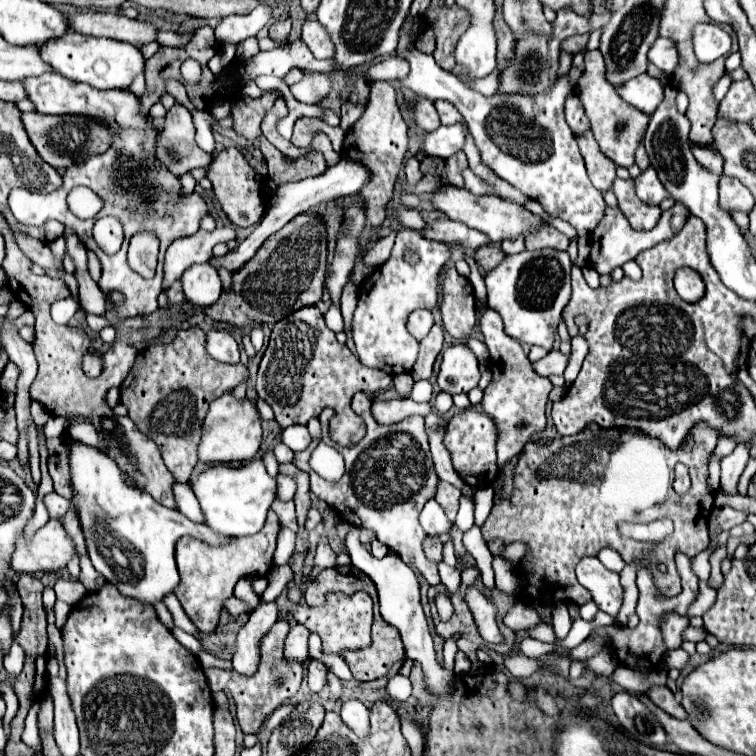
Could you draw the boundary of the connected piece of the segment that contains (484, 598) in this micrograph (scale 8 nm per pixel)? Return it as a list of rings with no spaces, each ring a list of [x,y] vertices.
[[[468,586],[466,594],[464,594],[464,602],[468,604],[468,608],[474,614],[480,636],[486,642],[502,644],[504,636],[500,634],[498,624],[496,624],[496,604],[492,602],[492,598],[486,592],[478,590],[476,586]]]

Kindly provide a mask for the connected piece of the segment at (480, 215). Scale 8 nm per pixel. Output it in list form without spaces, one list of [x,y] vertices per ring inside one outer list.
[[[442,184],[436,192],[432,192],[430,202],[436,210],[444,212],[448,218],[452,220],[460,220],[464,224],[468,224],[474,230],[480,230],[482,234],[486,234],[492,242],[502,242],[506,238],[516,238],[516,236],[524,236],[526,232],[532,232],[538,228],[538,224],[542,224],[542,218],[534,216],[532,212],[528,212],[524,206],[514,204],[514,202],[506,202],[502,198],[496,196],[474,196],[472,192],[468,192],[466,188],[456,188],[452,184]]]

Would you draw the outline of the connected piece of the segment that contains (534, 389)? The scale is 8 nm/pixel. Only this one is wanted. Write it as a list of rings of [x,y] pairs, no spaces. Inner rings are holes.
[[[488,306],[482,310],[480,328],[484,334],[484,342],[490,350],[490,358],[498,360],[492,370],[492,382],[484,390],[482,398],[482,410],[494,420],[498,440],[496,440],[496,452],[498,452],[498,466],[502,470],[504,462],[508,462],[512,456],[518,456],[526,442],[530,442],[534,436],[546,430],[546,402],[548,394],[552,390],[552,382],[548,378],[542,378],[536,374],[532,362],[524,354],[518,340],[512,340],[504,328],[502,318],[490,310]]]

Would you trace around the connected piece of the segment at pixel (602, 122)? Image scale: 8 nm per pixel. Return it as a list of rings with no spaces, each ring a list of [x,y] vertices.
[[[598,50],[584,54],[584,72],[576,82],[576,90],[602,154],[612,158],[616,166],[630,168],[634,164],[636,148],[642,144],[650,116],[646,112],[640,112],[638,108],[632,108],[632,104],[620,100],[614,86],[604,78],[604,58]]]

